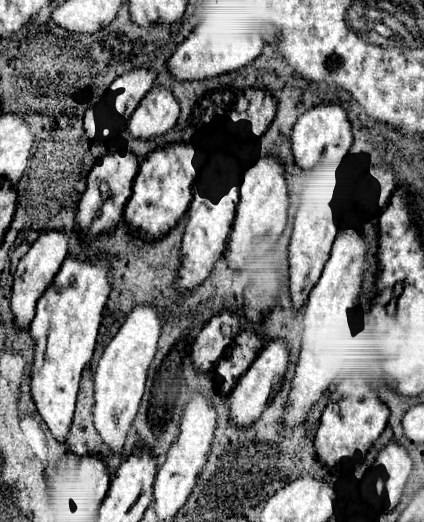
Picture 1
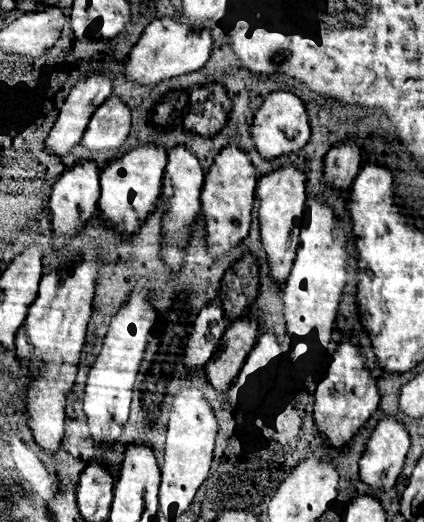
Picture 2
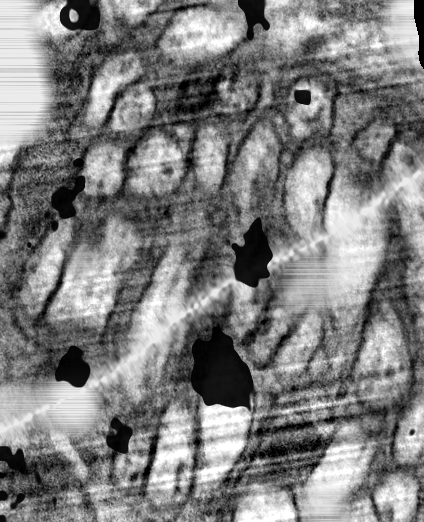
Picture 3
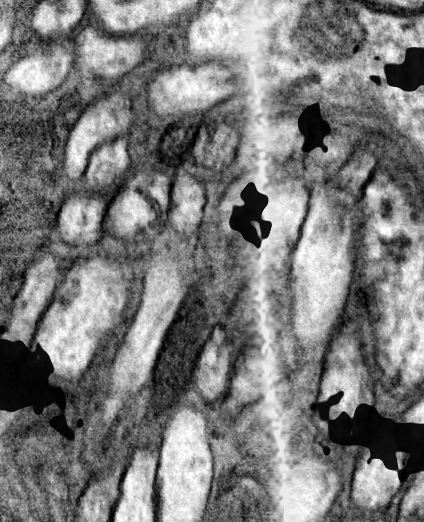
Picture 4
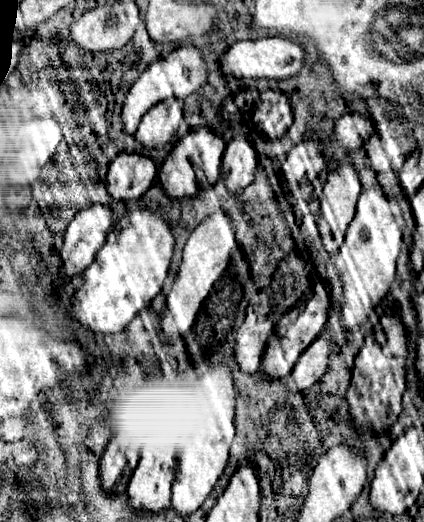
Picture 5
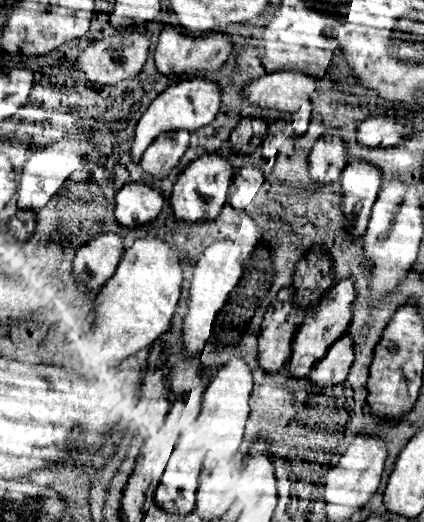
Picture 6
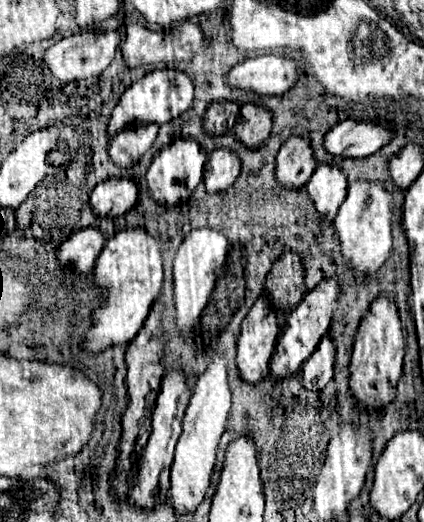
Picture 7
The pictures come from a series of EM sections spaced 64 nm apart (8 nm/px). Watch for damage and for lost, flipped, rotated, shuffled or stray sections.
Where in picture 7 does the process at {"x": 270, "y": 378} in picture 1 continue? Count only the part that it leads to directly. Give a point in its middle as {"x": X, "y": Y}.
{"x": 320, "y": 369}

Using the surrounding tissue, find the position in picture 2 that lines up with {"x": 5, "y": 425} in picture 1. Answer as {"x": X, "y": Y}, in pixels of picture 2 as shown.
{"x": 0, "y": 461}

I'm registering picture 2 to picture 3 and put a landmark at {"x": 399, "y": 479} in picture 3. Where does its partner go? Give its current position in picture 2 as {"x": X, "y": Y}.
{"x": 367, "y": 495}

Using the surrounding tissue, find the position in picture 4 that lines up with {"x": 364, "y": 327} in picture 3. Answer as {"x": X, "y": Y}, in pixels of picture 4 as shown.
{"x": 322, "y": 379}

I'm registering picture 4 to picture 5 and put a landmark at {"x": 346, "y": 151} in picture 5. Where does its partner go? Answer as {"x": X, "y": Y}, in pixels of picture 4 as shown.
{"x": 293, "y": 146}

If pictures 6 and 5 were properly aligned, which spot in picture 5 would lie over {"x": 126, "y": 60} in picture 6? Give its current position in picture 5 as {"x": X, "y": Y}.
{"x": 121, "y": 24}

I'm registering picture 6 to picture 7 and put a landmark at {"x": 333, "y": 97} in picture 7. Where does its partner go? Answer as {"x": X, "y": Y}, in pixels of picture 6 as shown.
{"x": 378, "y": 83}

